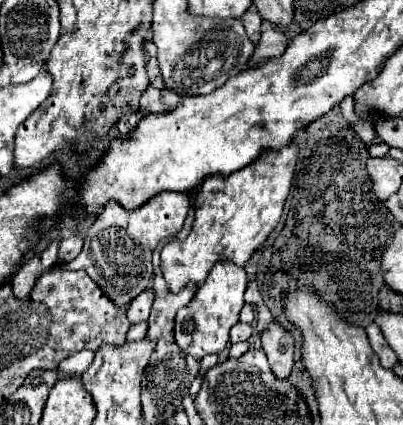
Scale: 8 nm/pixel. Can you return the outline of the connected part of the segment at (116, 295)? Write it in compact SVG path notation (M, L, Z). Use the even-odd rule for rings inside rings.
M164 191L162 195L156 195L138 207L138 211L122 211L116 203L106 203L88 231L82 253L74 261L66 263L64 269L84 269L114 303L128 305L152 281L154 249L182 229L188 211L190 195L176 191Z

